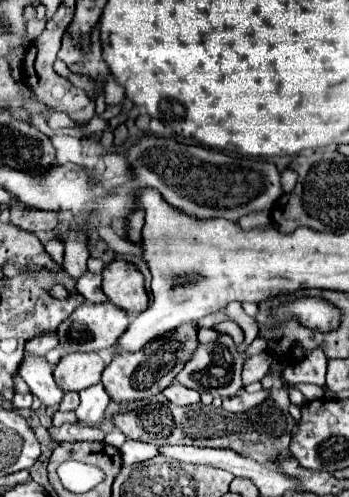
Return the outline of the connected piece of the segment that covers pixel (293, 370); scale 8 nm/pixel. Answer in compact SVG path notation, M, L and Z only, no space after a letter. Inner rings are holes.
M318 348L312 354L308 354L302 362L292 364L282 372L282 378L286 378L288 384L324 386L324 376L326 376L326 356Z

